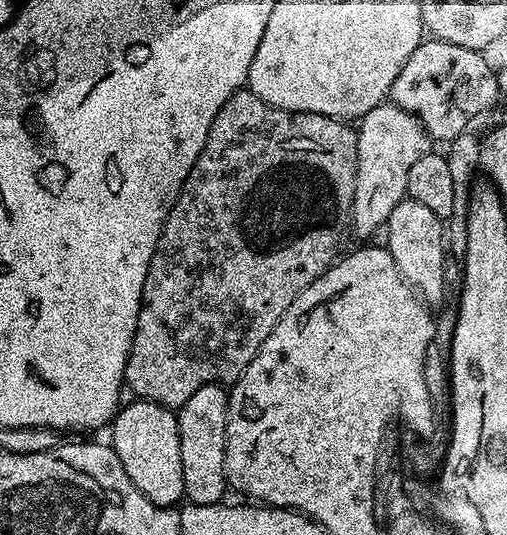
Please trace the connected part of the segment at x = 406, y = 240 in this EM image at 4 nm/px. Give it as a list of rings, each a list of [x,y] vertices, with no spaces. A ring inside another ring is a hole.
[[[405,198],[392,209],[384,228],[385,246],[402,278],[427,304],[435,305],[446,291],[446,251],[442,248],[443,220],[420,201]]]

